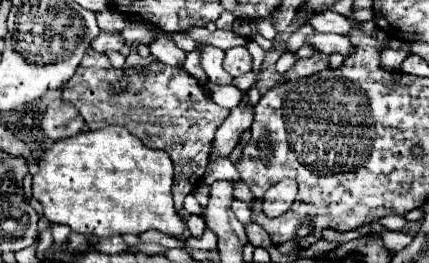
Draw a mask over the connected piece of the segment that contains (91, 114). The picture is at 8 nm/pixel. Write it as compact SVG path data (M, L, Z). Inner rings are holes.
M91 47L75 75L63 85L61 99L77 107L91 131L107 125L123 125L131 135L139 137L145 147L165 151L175 165L173 199L177 213L183 211L185 195L203 181L215 131L229 115L229 109L219 107L183 67L161 65L159 73L151 71L145 75L133 69L113 69L107 55Z

